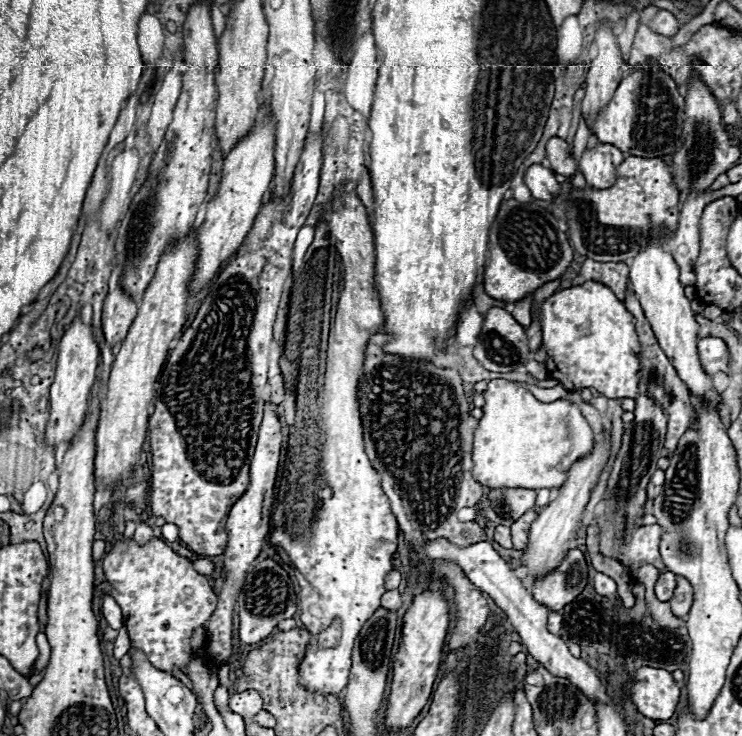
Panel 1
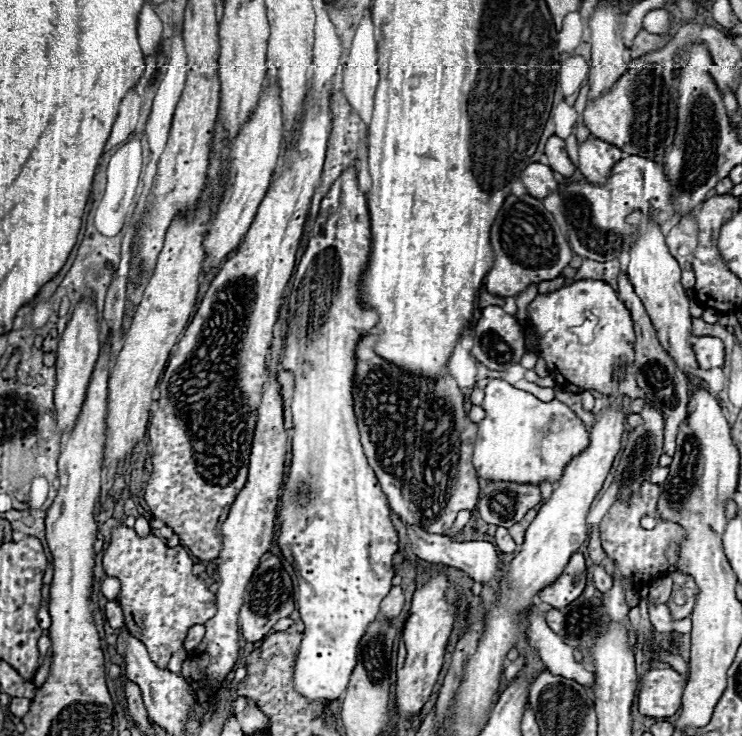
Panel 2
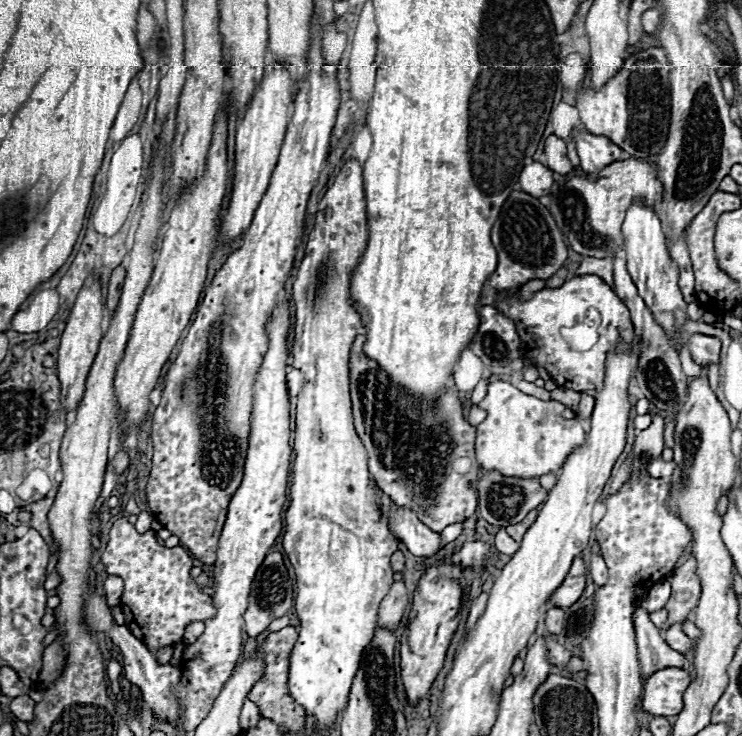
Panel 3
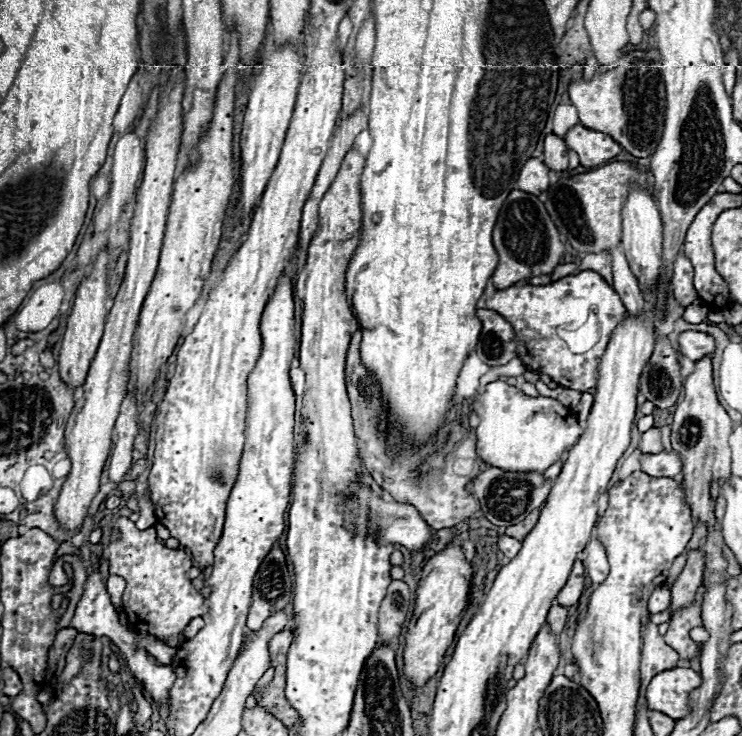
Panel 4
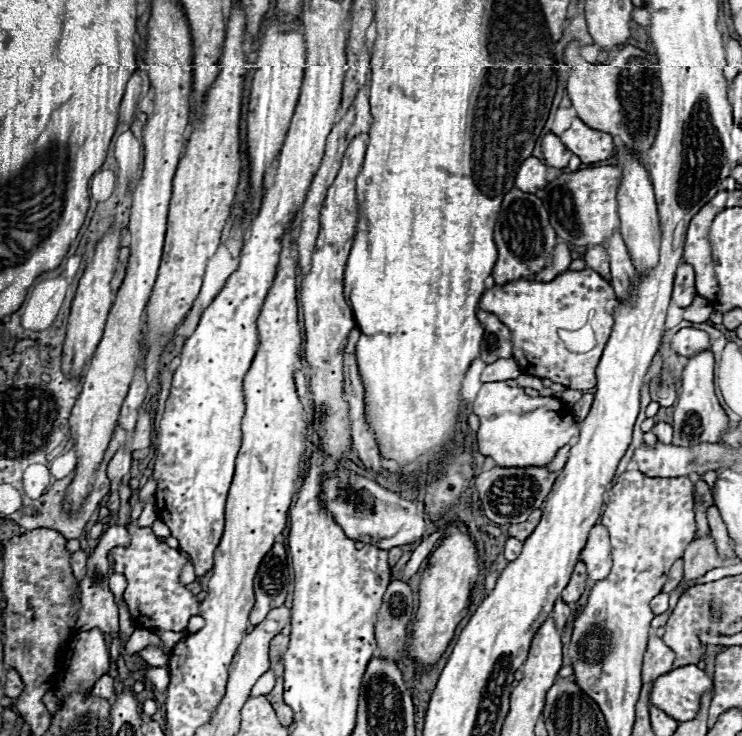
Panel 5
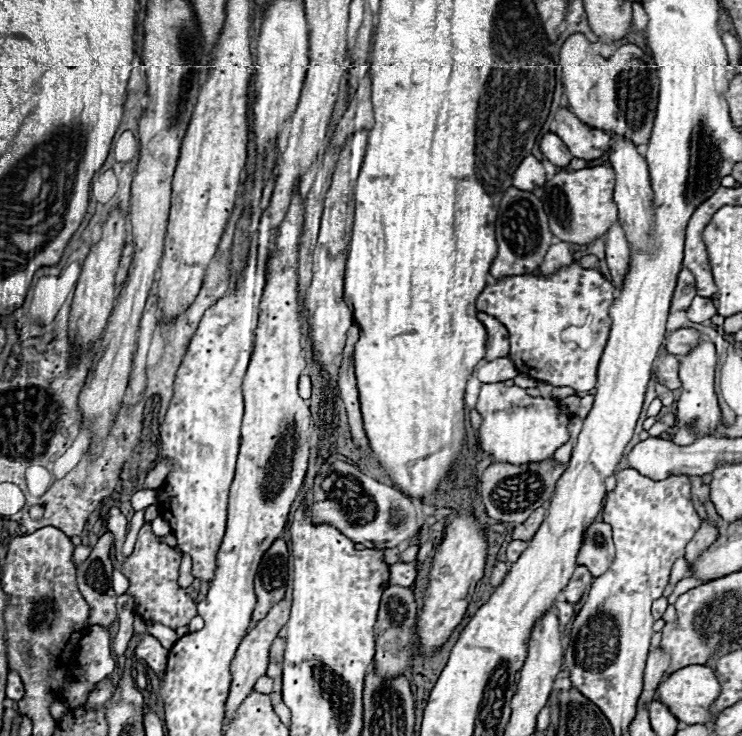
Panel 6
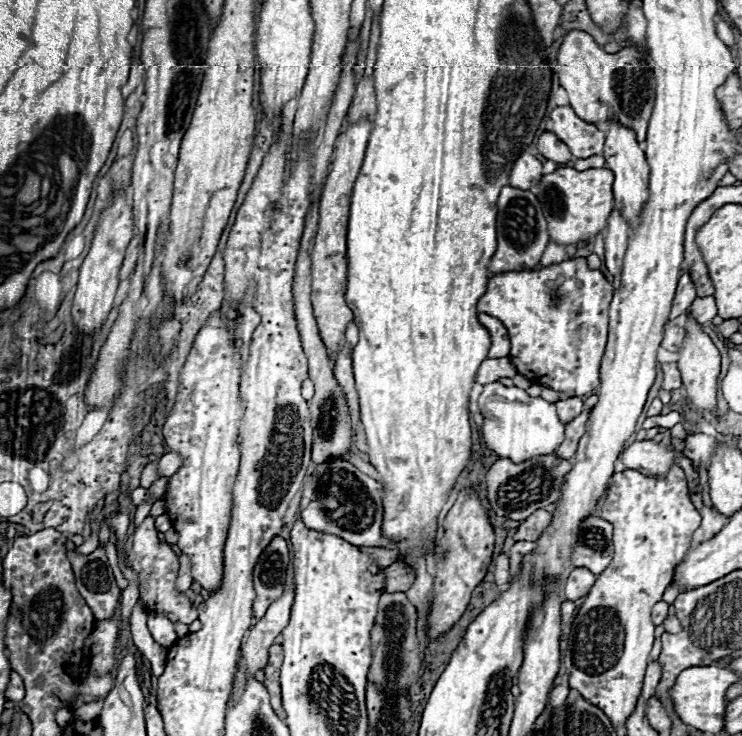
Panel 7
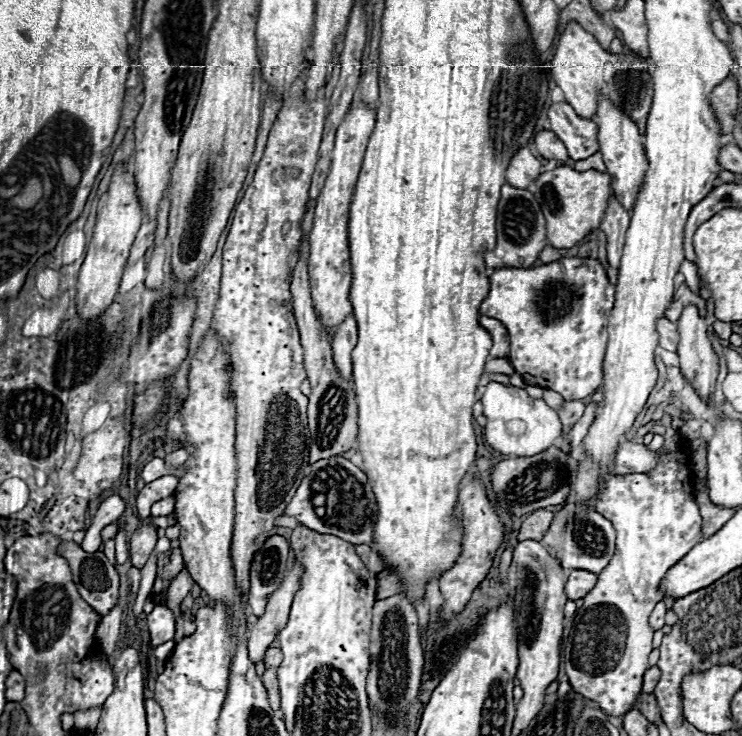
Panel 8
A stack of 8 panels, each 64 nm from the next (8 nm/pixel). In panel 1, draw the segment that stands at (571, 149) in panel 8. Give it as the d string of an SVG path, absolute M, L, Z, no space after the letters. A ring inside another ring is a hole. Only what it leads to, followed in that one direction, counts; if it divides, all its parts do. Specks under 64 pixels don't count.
M598 142L592 148L586 148L580 158L580 172L584 174L586 182L594 188L610 188L616 180L616 168L622 164L624 154L612 146Z

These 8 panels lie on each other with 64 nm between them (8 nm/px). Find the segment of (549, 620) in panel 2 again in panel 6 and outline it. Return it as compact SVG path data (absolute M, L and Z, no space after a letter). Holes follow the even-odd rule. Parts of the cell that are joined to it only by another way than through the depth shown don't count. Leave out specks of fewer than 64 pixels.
M558 600L558 602L556 602L556 608L558 608L558 620L560 620L560 624L562 624L562 626L568 624L568 620L570 620L572 614L574 614L574 606L572 606L570 602L566 602L566 600Z

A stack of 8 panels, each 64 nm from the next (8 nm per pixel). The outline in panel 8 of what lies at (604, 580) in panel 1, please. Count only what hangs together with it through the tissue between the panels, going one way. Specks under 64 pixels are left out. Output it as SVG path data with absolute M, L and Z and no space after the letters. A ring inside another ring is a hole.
M566 504L560 512L554 514L552 526L544 534L542 544L554 550L556 558L562 562L564 568L570 568L570 570L582 568L598 574L602 572L602 568L606 568L606 564L614 554L614 540L616 540L614 526L604 516L600 516L594 508L586 504L580 504L580 506Z

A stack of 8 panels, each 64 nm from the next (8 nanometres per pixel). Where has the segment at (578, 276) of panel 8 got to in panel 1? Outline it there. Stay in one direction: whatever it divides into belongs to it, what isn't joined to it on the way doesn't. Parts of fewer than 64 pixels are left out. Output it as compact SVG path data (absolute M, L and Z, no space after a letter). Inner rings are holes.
M588 280L588 282L580 284L580 286L572 286L572 288L554 292L550 298L546 298L546 300L540 304L538 312L534 312L534 314L538 314L540 324L542 324L542 340L544 340L544 348L546 348L546 368L548 368L550 376L552 376L554 380L558 380L568 392L576 392L576 390L580 390L580 388L594 388L594 390L598 390L600 394L604 394L606 398L636 398L636 396L638 396L636 378L640 380L640 370L642 370L642 366L640 366L640 344L638 344L636 330L634 330L634 322L636 322L636 320L634 320L634 316L626 310L624 302L620 302L608 286L604 286L604 284L600 284L600 282L594 282L594 280Z

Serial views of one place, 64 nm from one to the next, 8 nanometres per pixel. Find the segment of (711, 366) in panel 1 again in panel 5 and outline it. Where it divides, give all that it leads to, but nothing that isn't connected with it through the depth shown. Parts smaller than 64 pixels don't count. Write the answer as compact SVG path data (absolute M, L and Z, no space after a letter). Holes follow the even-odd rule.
M682 328L678 330L674 336L672 336L672 342L670 342L672 350L680 356L694 356L698 352L702 352L702 348L710 348L710 340L708 340L708 334L702 332L702 330L696 330L696 328Z

